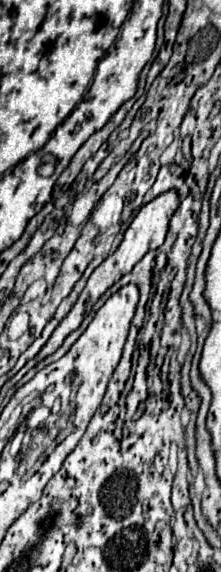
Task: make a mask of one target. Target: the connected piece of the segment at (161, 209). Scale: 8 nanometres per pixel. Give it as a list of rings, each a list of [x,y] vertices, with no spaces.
[[[171,188],[171,190],[159,194],[157,198],[153,198],[149,204],[145,204],[145,206],[137,212],[137,216],[135,216],[133,222],[129,224],[129,228],[127,228],[127,232],[125,232],[125,236],[123,236],[119,248],[117,248],[111,256],[107,256],[107,258],[93,270],[93,274],[91,274],[89,280],[87,280],[87,286],[85,286],[83,292],[79,294],[79,300],[75,302],[75,306],[71,308],[71,312],[63,318],[63,322],[57,326],[55,334],[51,334],[51,338],[49,338],[49,342],[47,342],[45,346],[53,346],[53,352],[55,352],[55,350],[63,344],[63,340],[65,340],[73,330],[79,328],[79,324],[83,322],[85,314],[91,312],[91,308],[93,308],[93,304],[99,300],[99,296],[111,286],[111,280],[119,280],[123,274],[131,272],[133,266],[135,266],[149,250],[155,250],[155,248],[159,248],[159,246],[165,242],[171,216],[175,214],[177,208],[179,208],[179,194],[177,194],[177,190]]]

